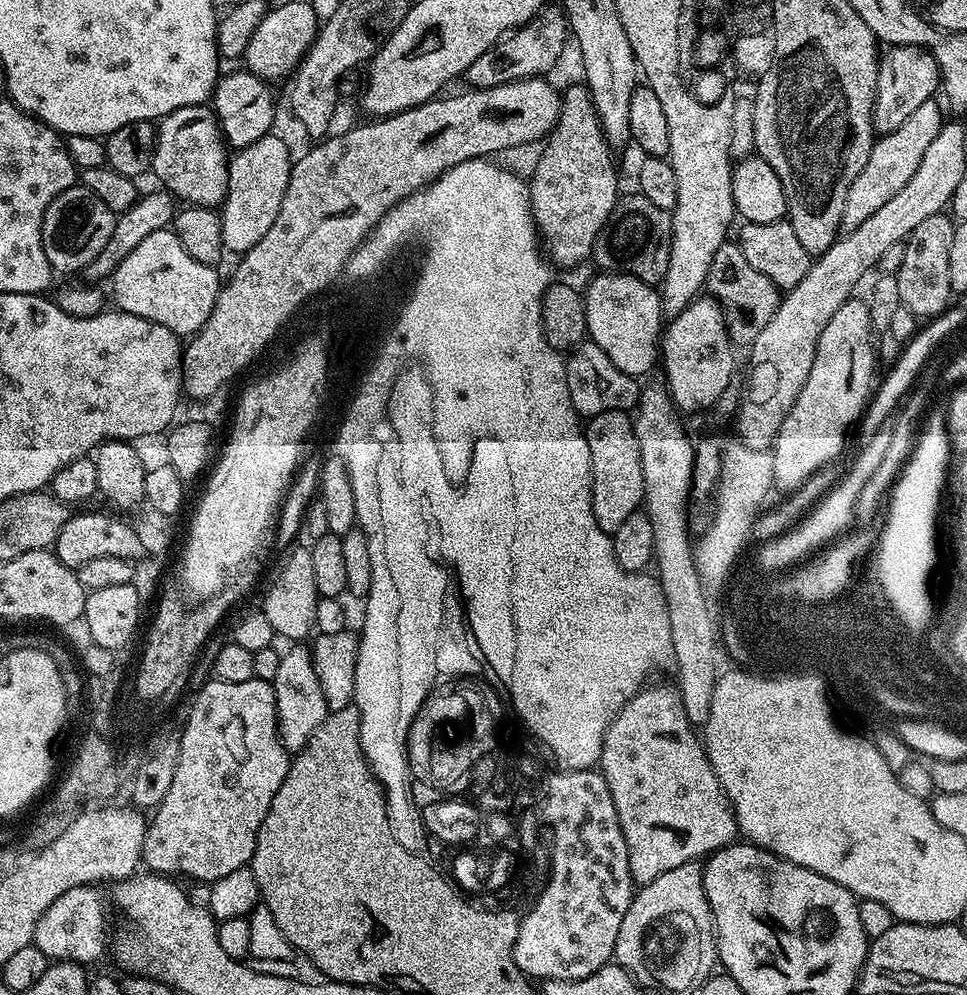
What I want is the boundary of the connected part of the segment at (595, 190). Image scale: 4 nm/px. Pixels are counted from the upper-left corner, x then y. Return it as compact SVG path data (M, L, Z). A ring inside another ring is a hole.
M583 83L572 84L563 89L560 102L560 117L556 119L556 127L548 133L543 141L544 149L532 168L532 180L527 181L528 197L532 203L532 221L536 223L542 251L557 269L572 268L575 264L586 261L592 255L592 247L618 199L616 192L616 164L612 161L614 149L604 136L604 128L596 113L592 95Z

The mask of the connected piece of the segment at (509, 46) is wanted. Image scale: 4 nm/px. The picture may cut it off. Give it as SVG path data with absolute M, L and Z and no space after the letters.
M549 2L545 8L536 11L522 27L508 33L499 40L482 58L475 60L466 73L466 80L472 88L489 88L499 84L510 84L514 80L540 78L560 60L564 52L564 43L569 43L570 29L568 18L559 3Z

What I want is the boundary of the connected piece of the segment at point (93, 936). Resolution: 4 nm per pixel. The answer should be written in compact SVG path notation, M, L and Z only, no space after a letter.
M79 884L59 898L50 902L42 918L38 918L38 926L34 926L32 943L52 962L67 962L89 966L104 956L104 947L108 944L108 912L104 909L106 896L96 886Z

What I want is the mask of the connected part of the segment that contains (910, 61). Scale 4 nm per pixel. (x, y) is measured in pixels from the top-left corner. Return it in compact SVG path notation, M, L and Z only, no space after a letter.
M914 46L889 47L879 61L880 73L876 83L876 101L872 111L872 127L877 133L883 134L898 130L922 102L933 99L941 91L940 63L931 51Z

